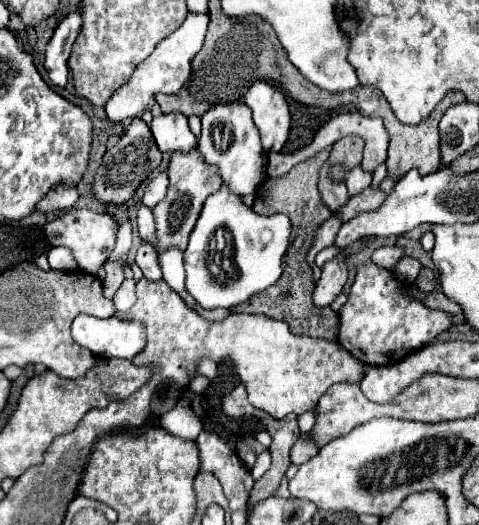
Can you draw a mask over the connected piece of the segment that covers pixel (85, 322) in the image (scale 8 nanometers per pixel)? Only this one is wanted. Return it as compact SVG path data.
M81 314L71 324L71 334L81 348L89 348L95 356L131 360L145 346L145 330L139 322L117 318L95 318Z

